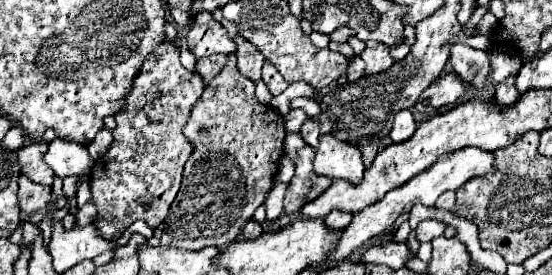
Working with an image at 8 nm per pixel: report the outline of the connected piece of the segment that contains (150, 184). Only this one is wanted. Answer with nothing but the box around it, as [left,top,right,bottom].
[89,40,203,240]

